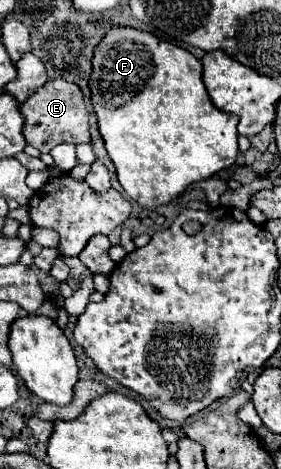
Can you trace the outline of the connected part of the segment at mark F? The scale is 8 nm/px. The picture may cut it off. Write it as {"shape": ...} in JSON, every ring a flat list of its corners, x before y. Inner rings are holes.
{"shape":[[131,27,111,29,95,49,89,87,99,119,99,131,103,135,105,149,115,163,121,187,143,209,155,209,179,199,189,185,209,179,211,175,231,167,237,159,239,119,237,115,219,111,211,103,201,81,201,73,201,61,189,51]]}

